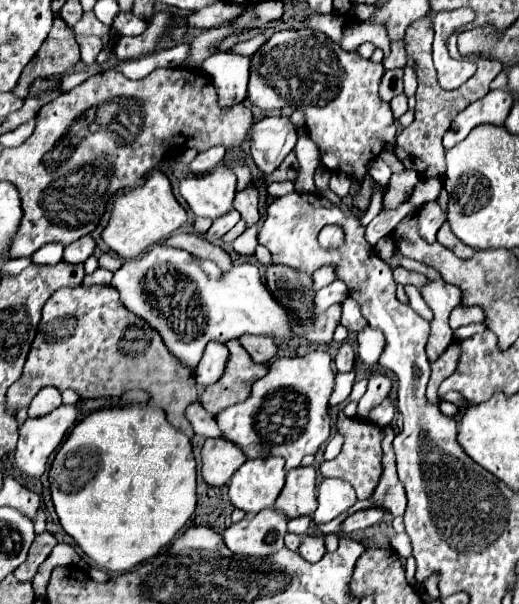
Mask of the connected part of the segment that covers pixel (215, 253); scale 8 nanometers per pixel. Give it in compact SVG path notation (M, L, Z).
M174 234L174 236L166 238L164 244L170 246L170 248L186 250L186 252L198 256L198 258L208 258L208 260L216 262L222 270L230 270L232 268L230 254L224 252L220 246L214 246L212 242L208 242L202 236L196 236L196 234Z

